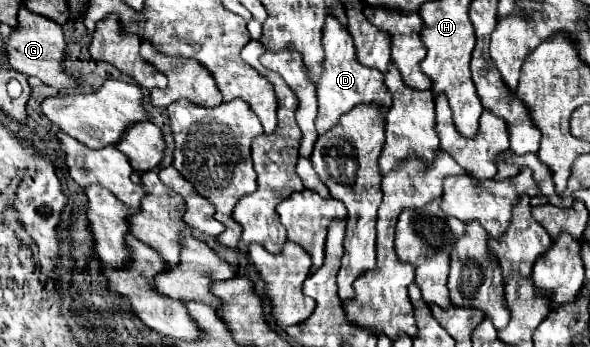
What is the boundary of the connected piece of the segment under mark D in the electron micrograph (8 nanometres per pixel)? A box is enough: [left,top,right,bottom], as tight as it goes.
[316,18,392,134]

